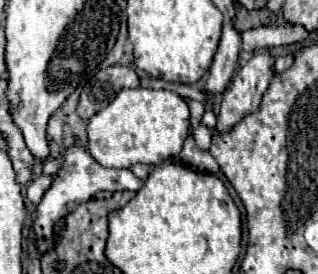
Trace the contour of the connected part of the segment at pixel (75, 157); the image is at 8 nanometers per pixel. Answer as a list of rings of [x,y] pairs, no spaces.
[[[75,143],[73,147],[63,151],[63,163],[57,171],[57,177],[53,181],[53,185],[49,187],[49,191],[43,195],[41,203],[37,205],[37,219],[33,223],[33,233],[41,237],[41,245],[39,251],[45,253],[49,247],[55,245],[55,225],[61,217],[65,217],[65,213],[71,213],[77,205],[81,205],[83,201],[89,201],[97,191],[139,191],[143,187],[143,181],[139,177],[135,177],[129,169],[111,169],[111,167],[103,167],[97,165],[97,161],[93,161],[93,157],[89,157],[89,153],[85,153],[85,149]]]

